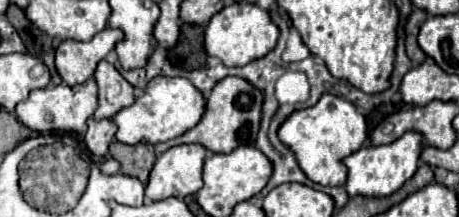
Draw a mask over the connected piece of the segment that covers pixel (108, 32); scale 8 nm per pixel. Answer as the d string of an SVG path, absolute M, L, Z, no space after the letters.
M105 28L97 32L89 42L65 40L55 52L55 68L67 86L83 84L93 76L95 66L107 56L115 44L123 40L123 32L115 28Z

